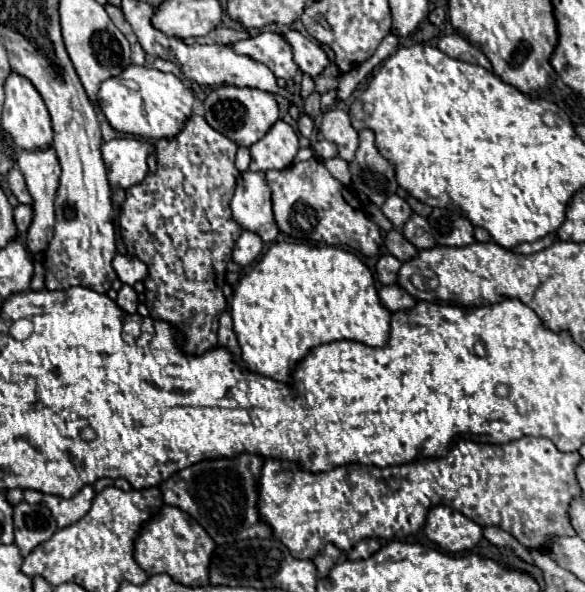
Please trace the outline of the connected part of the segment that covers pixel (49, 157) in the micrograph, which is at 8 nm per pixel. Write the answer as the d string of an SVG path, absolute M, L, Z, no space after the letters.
M53 147L45 149L45 151L19 151L17 153L17 165L25 177L29 195L33 197L33 221L31 227L27 231L27 249L35 255L41 253L49 247L51 239L53 239L53 225L55 225L55 209L53 209L53 201L55 201L55 193L59 187L59 161L55 159L55 151Z

